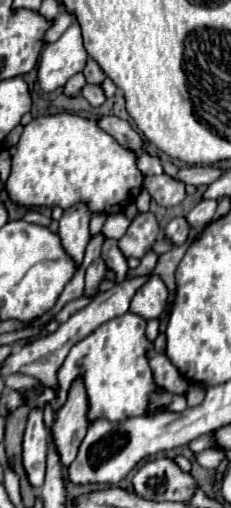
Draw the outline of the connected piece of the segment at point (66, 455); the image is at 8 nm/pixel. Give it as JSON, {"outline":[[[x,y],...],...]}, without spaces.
{"outline":[[[75,379],[67,393],[67,401],[57,411],[57,421],[53,427],[57,451],[65,467],[69,467],[77,457],[79,445],[89,427],[87,413],[89,413],[89,401],[87,401],[85,385],[81,379]]]}

